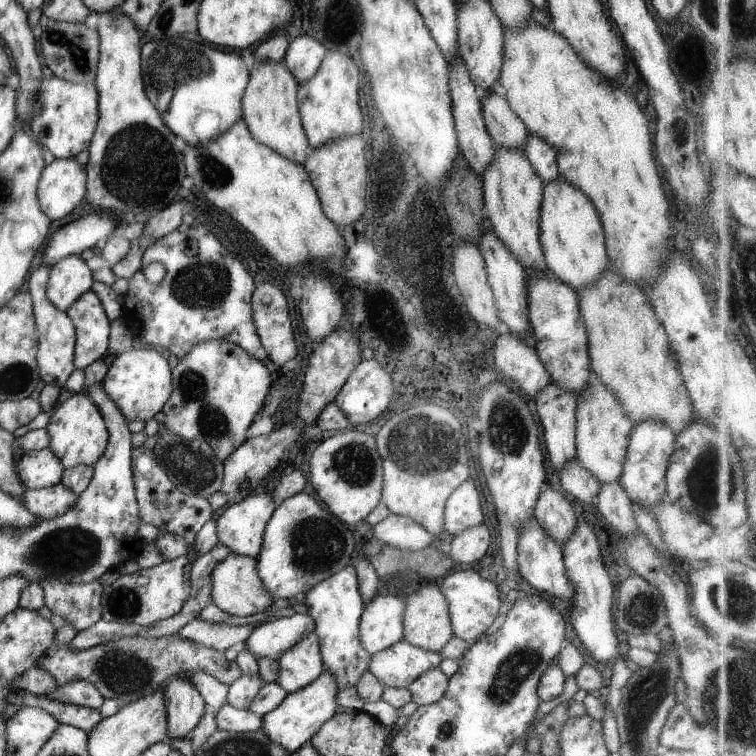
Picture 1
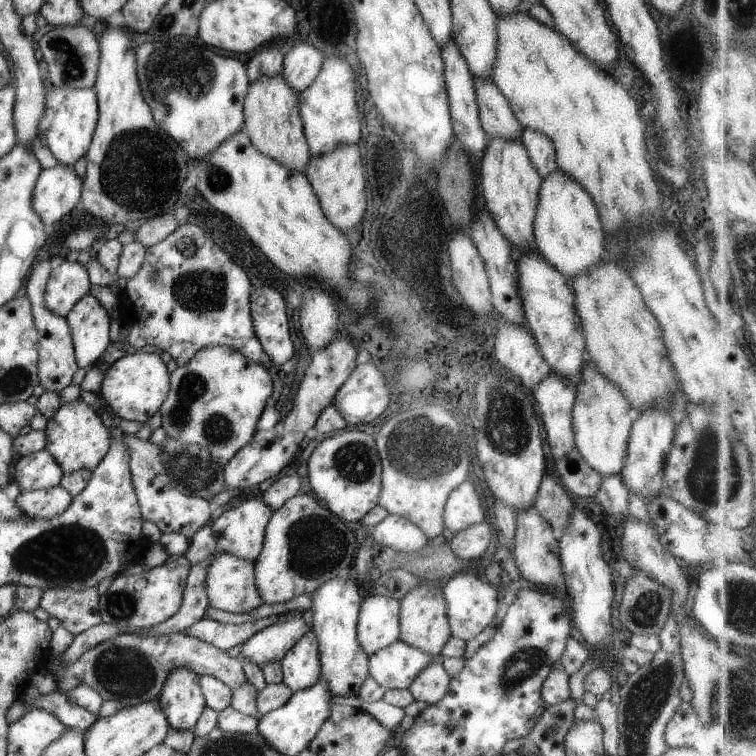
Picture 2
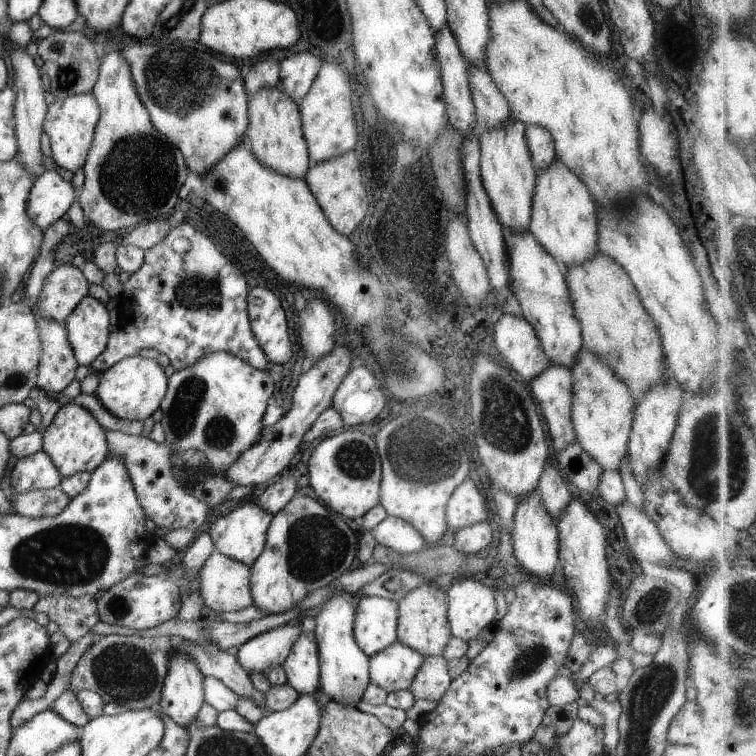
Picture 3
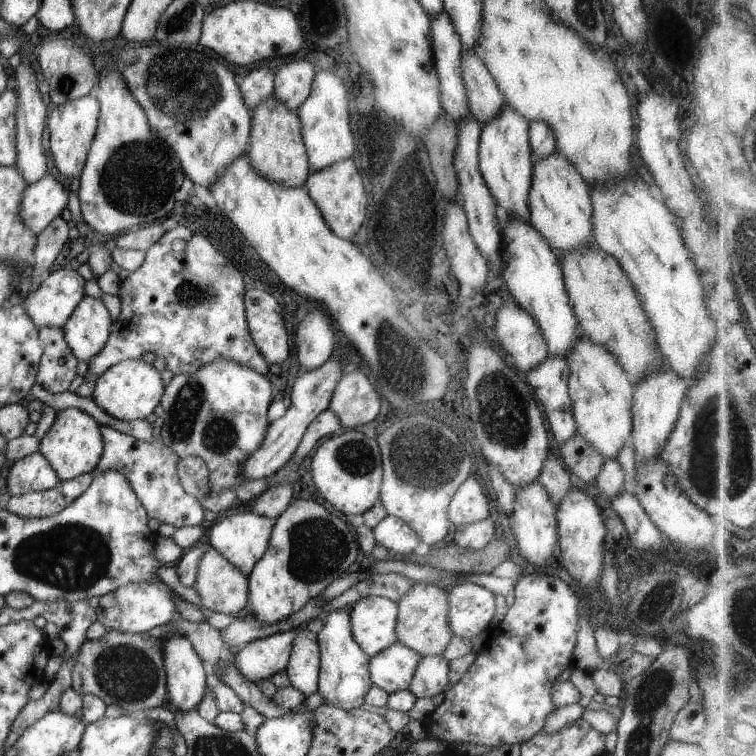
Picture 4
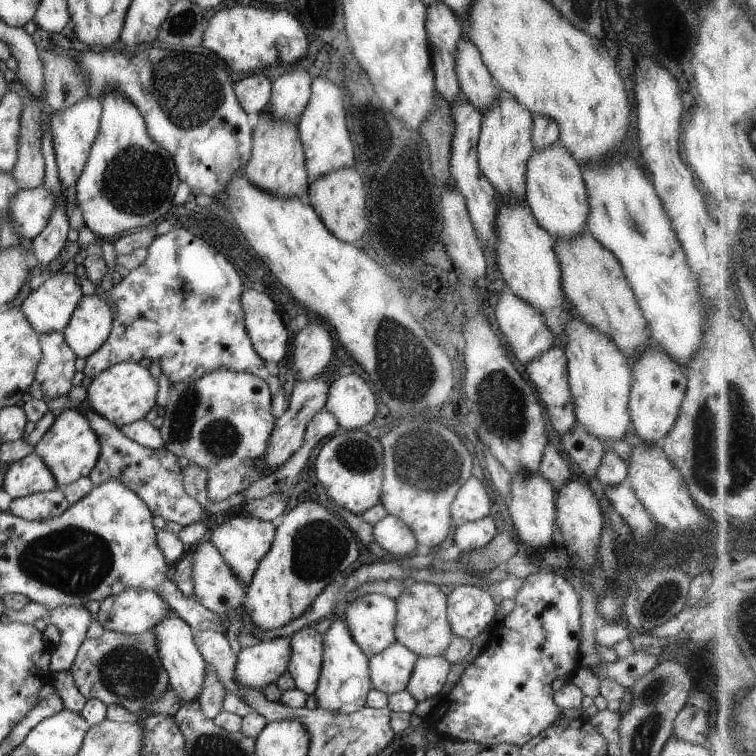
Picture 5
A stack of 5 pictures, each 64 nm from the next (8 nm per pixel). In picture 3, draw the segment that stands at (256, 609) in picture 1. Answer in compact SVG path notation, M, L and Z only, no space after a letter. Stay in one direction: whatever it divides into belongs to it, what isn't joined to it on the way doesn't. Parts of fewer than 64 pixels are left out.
M212 553L199 568L199 594L204 606L218 613L233 612L253 605L249 590L250 566Z

